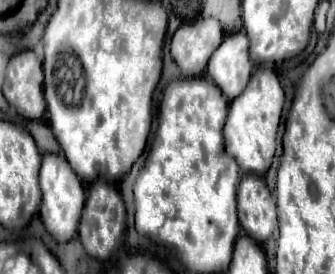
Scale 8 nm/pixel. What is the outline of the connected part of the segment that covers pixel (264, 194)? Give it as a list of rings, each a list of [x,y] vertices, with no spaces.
[[[244,174],[238,186],[238,218],[242,228],[258,242],[266,242],[278,220],[276,202],[262,176]]]

